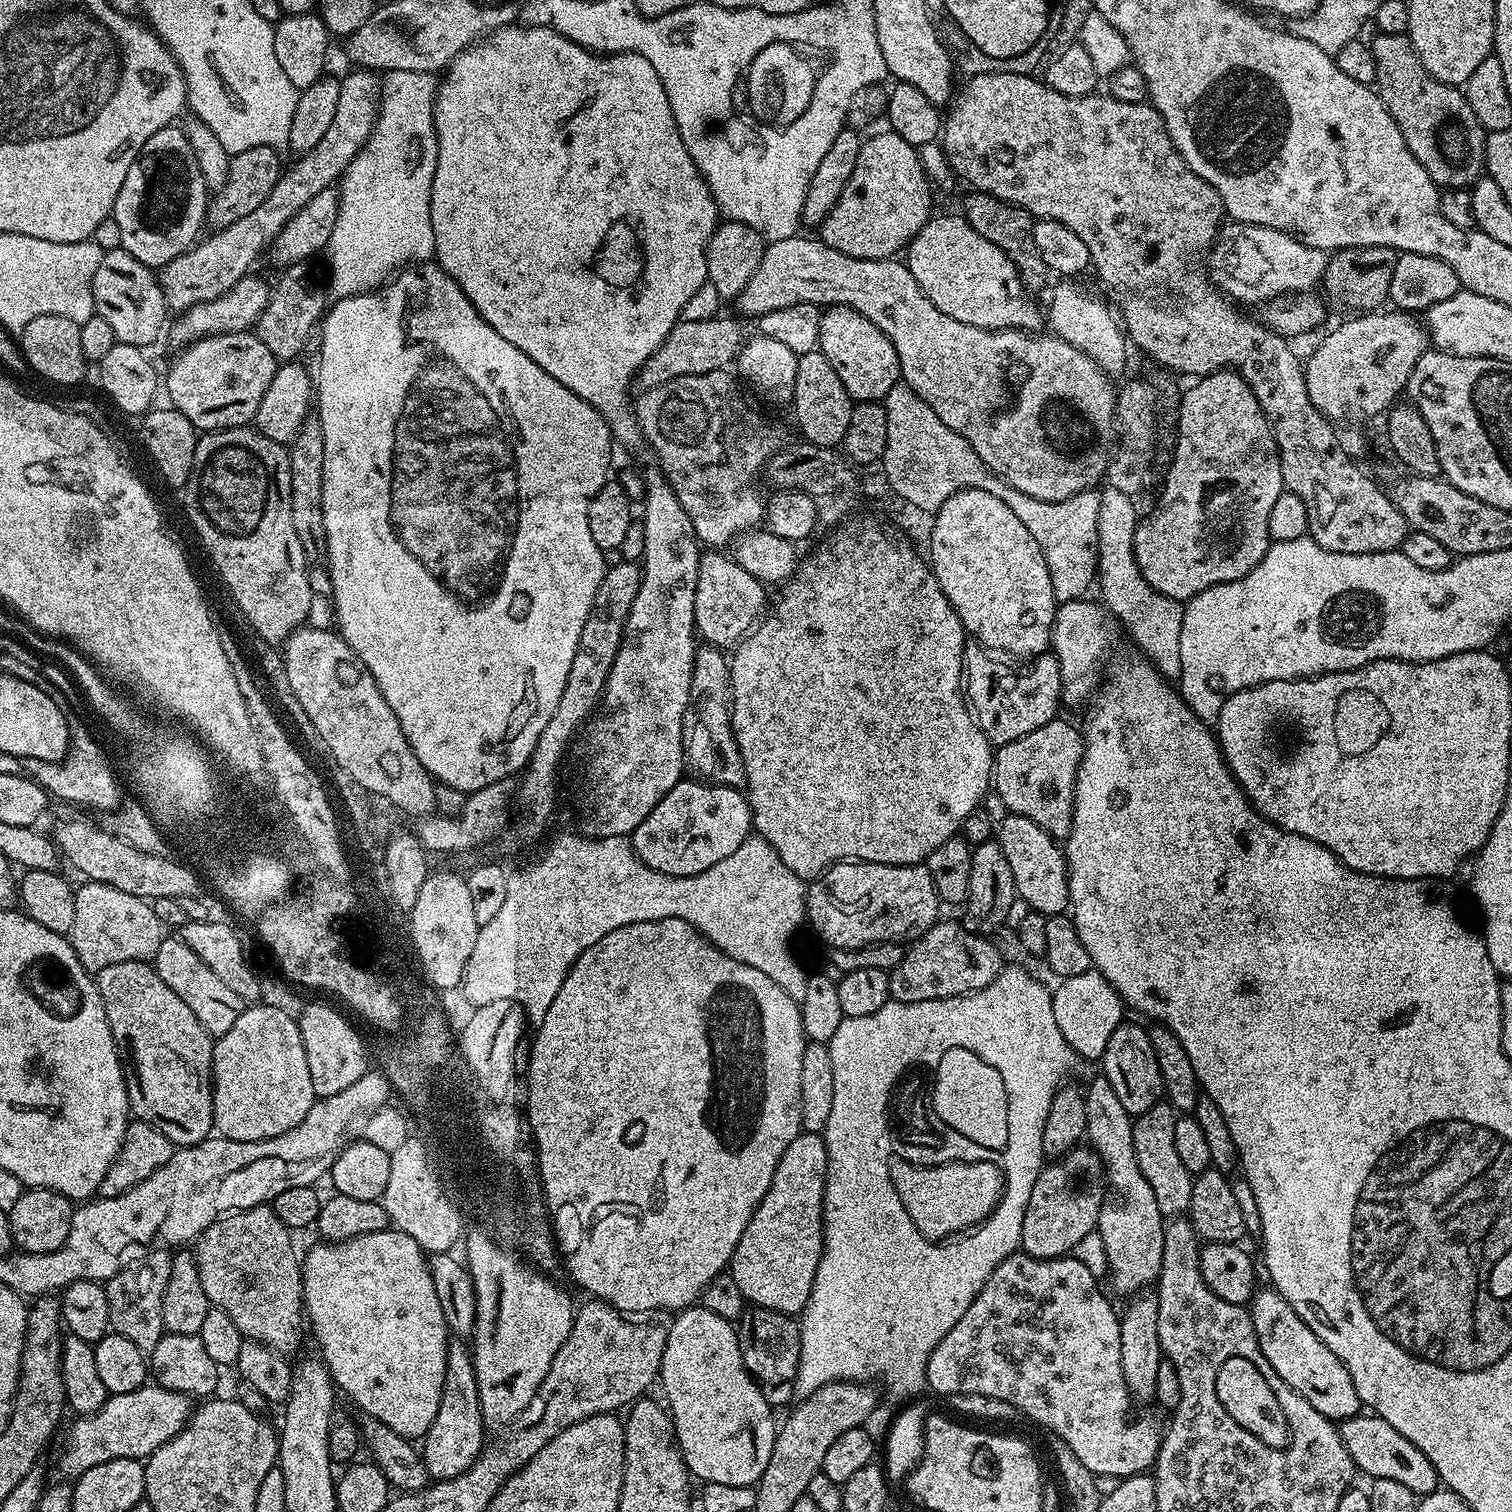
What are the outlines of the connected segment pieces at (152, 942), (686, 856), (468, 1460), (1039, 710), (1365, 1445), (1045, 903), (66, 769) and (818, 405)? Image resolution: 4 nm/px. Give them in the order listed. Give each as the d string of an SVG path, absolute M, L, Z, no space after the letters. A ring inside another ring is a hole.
M88 880L76 888L70 939L84 969L95 974L118 962L151 961L160 943L166 939L166 929L158 922L158 914L154 914L149 901L109 884Z
M688 779L679 780L674 790L670 790L670 794L666 794L662 802L654 806L654 810L645 818L642 826L638 826L630 837L636 857L646 862L646 866L662 874L671 876L702 874L702 870L710 870L710 866L722 862L722 858L730 858L730 854L734 854L734 850L738 850L738 846L742 846L742 842L753 831L752 807L748 805L747 795L741 789L711 782L699 784L696 780Z
M449 1339L446 1378L442 1386L442 1402L438 1406L438 1414L434 1414L434 1422L430 1422L430 1430L422 1437L422 1455L429 1477L433 1481L449 1480L468 1471L468 1467L480 1457L480 1453L486 1447L484 1432L486 1433L486 1425L482 1418L482 1408L478 1402L478 1382L472 1369L472 1357L469 1347L463 1339Z
M972 642L962 652L964 663L963 691L966 693L970 711L976 718L983 732L999 746L1006 742L1014 742L1018 738L1026 738L1030 730L1038 730L1038 726L1046 726L1046 722L1057 719L1059 708L1062 708L1062 674L1060 661L1055 655L1045 654L1033 659L1032 673L1028 676L1028 688L1020 684L1016 672L1009 661L997 658L991 651ZM1008 663L1008 664L1007 664ZM1028 696L1028 700L1026 699Z
M1352 1416L1348 1420L1339 1421L1338 1427L1350 1458L1363 1475L1365 1472L1372 1480L1390 1478L1394 1482L1402 1482L1402 1486L1408 1487L1418 1498L1436 1491L1438 1477L1430 1458L1426 1458L1426 1454L1422 1454L1422 1450L1418 1450L1410 1438L1402 1438L1402 1434L1398 1434L1398 1430L1394 1430L1394 1426L1390 1426L1390 1422L1381 1416Z
M1011 814L998 824L998 839L1006 862L1014 874L1016 895L1028 903L1033 912L1041 912L1045 918L1059 916L1069 911L1068 903L1068 862L1064 859L1063 847L1038 822Z
M73 725L69 731L69 739L68 754L63 760L48 762L40 758L20 758L23 773L55 799L58 797L80 806L98 808L97 811L100 812L115 809L120 804L118 802L120 796L122 797L122 788L109 753L82 726Z
M820 351L807 352L796 357L796 377L790 408L796 411L796 424L805 441L820 447L835 449L843 445L846 426L850 426L850 414L854 407L852 395L842 386L834 366L826 362Z

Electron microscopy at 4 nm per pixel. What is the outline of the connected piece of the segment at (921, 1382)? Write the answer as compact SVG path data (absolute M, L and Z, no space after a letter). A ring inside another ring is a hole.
M1001 967L999 974L990 982L990 986L986 986L977 992L969 992L967 996L951 996L950 998L942 998L941 1000L927 1000L926 1002L898 1002L889 999L888 1003L882 1006L882 1010L878 1010L874 1014L866 1014L866 1018L854 1018L853 1016L845 1016L842 1026L838 1026L838 1031L834 1034L834 1038L827 1043L830 1050L830 1062L834 1062L834 1106L830 1110L830 1122L826 1122L823 1130L823 1138L826 1142L826 1154L828 1155L828 1181L824 1187L824 1249L822 1250L822 1258L818 1262L818 1274L814 1278L814 1286L810 1290L810 1298L806 1302L803 1312L799 1313L798 1323L800 1325L800 1365L798 1366L798 1374L796 1375L796 1383L794 1392L797 1397L803 1398L814 1394L814 1390L818 1390L822 1386L834 1383L835 1380L851 1380L853 1382L872 1382L875 1376L884 1380L884 1384L896 1396L908 1396L912 1398L917 1395L915 1393L921 1387L925 1387L928 1378L928 1363L930 1356L934 1354L934 1350L938 1346L938 1342L942 1342L942 1338L946 1338L946 1334L950 1334L950 1330L954 1330L958 1318L962 1318L962 1314L966 1314L966 1310L970 1310L970 1302L974 1302L974 1298L982 1290L982 1286L986 1286L986 1282L990 1278L990 1274L994 1274L994 1270L1007 1256L1020 1248L1020 1235L1022 1234L1022 1218L1026 1214L1026 1202L1030 1202L1030 1190L1034 1190L1034 1182L1038 1178L1040 1169L1046 1163L1044 1147L1042 1146L1042 1130L1046 1126L1046 1114L1050 1114L1050 1102L1054 1098L1054 1094L1069 1079L1068 1076L1075 1070L1079 1064L1082 1064L1081 1057L1077 1056L1075 1050L1066 1042L1066 1038L1062 1038L1062 1030L1058 1030L1058 1022L1054 1022L1054 1006L1052 1005L1052 992L1044 984L1039 984L1034 977L1028 972L1023 972L1020 968ZM909 1062L916 1063L916 1076L924 1076L924 1072L920 1072L920 1068L928 1068L928 1072L932 1072L932 1076L936 1076L936 1084L932 1084L932 1088L928 1088L928 1076L924 1076L924 1084L920 1084L920 1088L924 1088L924 1096L920 1096L920 1104L924 1104L924 1108L928 1108L928 1112L912 1112L912 1108L908 1108L908 1096L910 1096L910 1088L908 1084L912 1084L912 1080L908 1080L908 1070L906 1064ZM914 1136L916 1136L916 1160L913 1162L916 1166L939 1166L948 1161L974 1161L995 1163L999 1166L1004 1174L1004 1190L1001 1194L1000 1201L993 1209L992 1213L983 1221L971 1229L970 1234L961 1235L959 1238L953 1239L951 1242L933 1242L924 1237L914 1226L914 1222L910 1220L910 1216L906 1212L906 1207L902 1204L901 1198L898 1198L898 1191L895 1190L893 1182L890 1178L889 1162L891 1158L904 1158L911 1162L914 1158ZM920 1156L936 1156L936 1160L920 1160Z

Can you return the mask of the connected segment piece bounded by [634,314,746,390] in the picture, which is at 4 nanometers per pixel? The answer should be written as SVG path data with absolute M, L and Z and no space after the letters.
M717 314L702 322L686 322L680 319L666 334L662 346L650 354L648 361L634 377L637 389L643 390L662 386L662 382L670 382L674 378L693 376L694 374L710 374L727 369L739 356L746 343L746 331L739 324L739 319L731 320L725 314Z

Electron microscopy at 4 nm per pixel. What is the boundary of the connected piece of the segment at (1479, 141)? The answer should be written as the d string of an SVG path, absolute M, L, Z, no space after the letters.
M1376 34L1376 37L1371 37L1370 43L1376 59L1375 87L1380 93L1380 100L1386 106L1390 118L1394 118L1398 130L1402 130L1410 154L1414 154L1414 158L1422 162L1432 181L1441 189L1471 189L1472 185L1486 172L1484 167L1486 133L1478 122L1478 118L1474 118L1474 110L1470 110L1470 102L1466 102L1463 91L1459 87L1444 84L1432 77L1426 70L1426 66L1422 66L1412 41L1407 35Z

